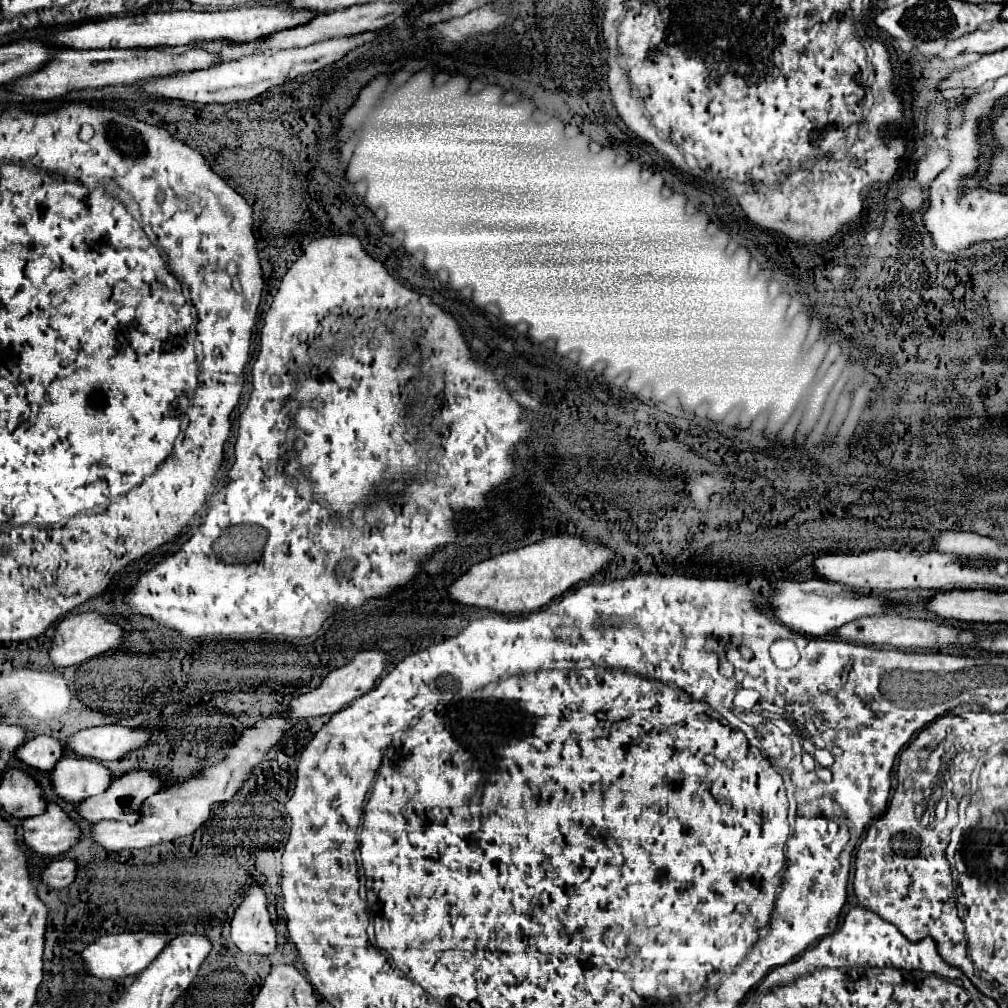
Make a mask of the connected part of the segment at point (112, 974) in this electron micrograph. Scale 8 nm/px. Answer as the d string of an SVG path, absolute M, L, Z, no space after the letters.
M122 932L122 934L102 934L90 946L86 946L80 954L82 966L90 976L100 980L118 982L126 976L134 976L142 972L172 940L168 934L152 934L152 932Z

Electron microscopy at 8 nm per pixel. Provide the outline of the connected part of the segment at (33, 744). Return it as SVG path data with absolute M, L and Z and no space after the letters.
M36 736L28 742L24 742L16 752L14 752L14 758L32 766L32 768L38 768L42 772L48 772L54 768L54 764L64 756L62 752L62 746L58 740L50 738L50 736Z

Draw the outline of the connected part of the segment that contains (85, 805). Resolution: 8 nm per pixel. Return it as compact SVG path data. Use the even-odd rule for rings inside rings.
M128 772L110 782L110 788L78 804L78 814L96 824L102 820L138 820L142 802L160 790L160 778L154 772Z

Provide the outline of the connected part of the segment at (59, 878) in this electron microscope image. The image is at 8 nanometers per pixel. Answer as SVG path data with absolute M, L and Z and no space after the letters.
M62 858L62 860L50 862L42 870L40 878L42 878L44 886L48 886L52 890L60 890L60 888L66 888L72 884L74 874L76 874L76 862L70 858Z

